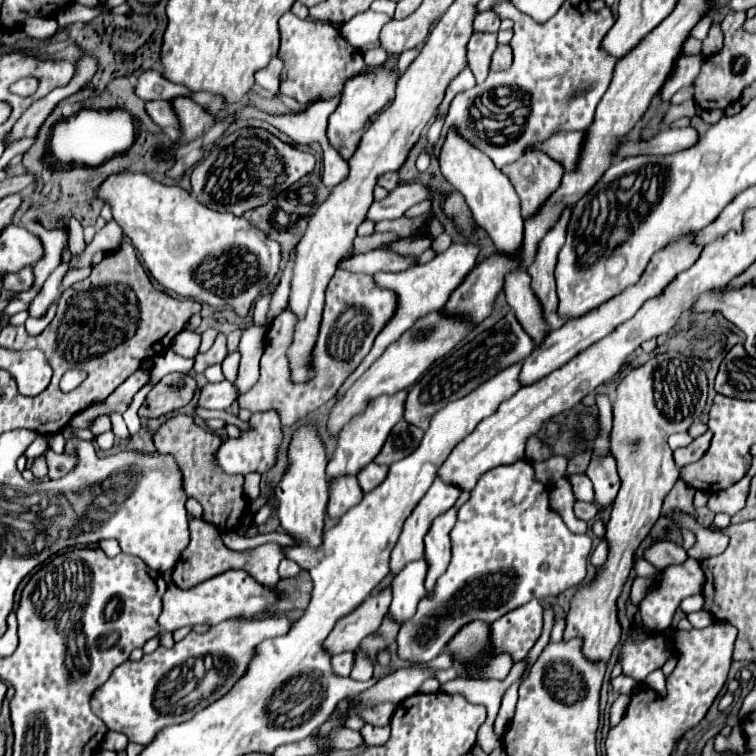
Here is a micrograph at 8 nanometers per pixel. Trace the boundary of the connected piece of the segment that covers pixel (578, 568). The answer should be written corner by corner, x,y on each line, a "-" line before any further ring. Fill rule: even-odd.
517,461
513,465
501,465
487,471
471,491
471,499
459,509
457,525
451,531
451,563
447,571
437,579
437,587
433,595
425,595
417,605
417,613
413,619
405,621
397,635
397,657
403,661
425,663
435,659
445,643
457,629
465,627
473,619
481,619
485,623
493,623
507,611
513,611
531,599
541,599
549,595
559,595
569,587
577,587
585,579
587,555
591,551
591,537
571,533
563,519
549,507
549,489
535,481
533,467
529,461
-
473,539
481,539
481,551
475,553

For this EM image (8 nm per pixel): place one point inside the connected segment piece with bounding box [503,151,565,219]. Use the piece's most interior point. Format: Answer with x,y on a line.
534,176

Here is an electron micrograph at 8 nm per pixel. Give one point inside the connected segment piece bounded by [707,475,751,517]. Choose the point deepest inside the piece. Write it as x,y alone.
731,500

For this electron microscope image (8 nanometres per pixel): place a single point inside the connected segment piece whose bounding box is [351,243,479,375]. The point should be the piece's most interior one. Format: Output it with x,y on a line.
423,288

